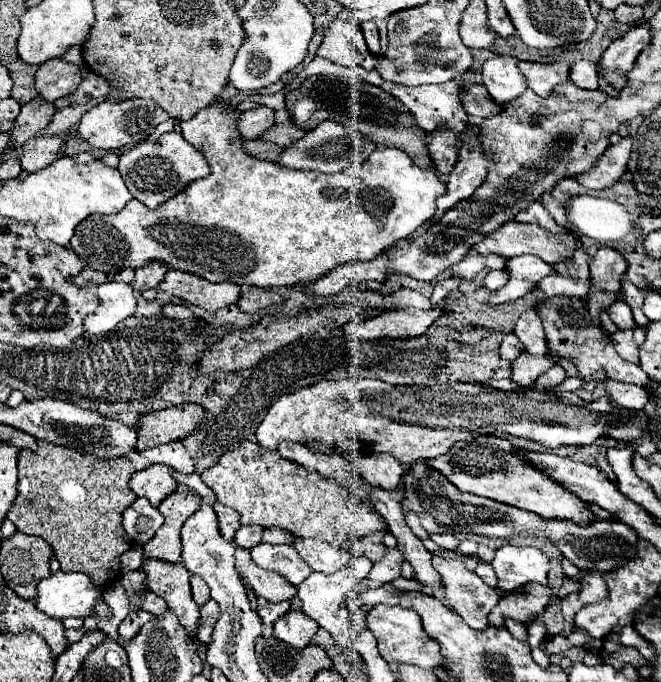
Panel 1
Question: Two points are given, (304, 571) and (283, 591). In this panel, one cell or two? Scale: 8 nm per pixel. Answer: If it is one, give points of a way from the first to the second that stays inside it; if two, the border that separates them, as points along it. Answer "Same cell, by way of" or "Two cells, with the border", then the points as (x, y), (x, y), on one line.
Two cells, with the border (249, 550), (251, 558), (258, 567), (279, 573), (283, 578), (287, 579), (287, 582), (292, 583), (294, 587), (298, 588)

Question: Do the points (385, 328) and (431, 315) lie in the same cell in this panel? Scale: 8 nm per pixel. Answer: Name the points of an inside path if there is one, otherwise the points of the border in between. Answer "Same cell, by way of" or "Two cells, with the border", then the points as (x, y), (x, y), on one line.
Same cell, by way of (408, 322)

